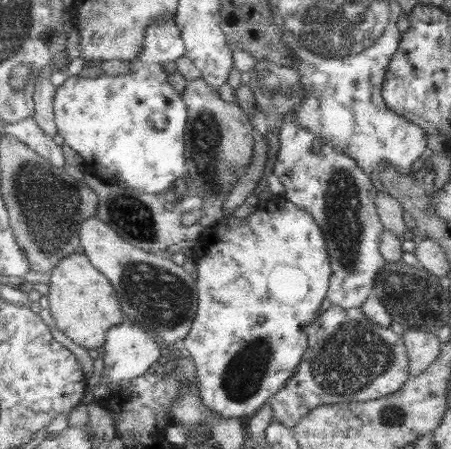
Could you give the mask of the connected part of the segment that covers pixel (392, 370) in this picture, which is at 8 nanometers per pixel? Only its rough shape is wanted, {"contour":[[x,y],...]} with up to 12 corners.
{"contour":[[361,308],[305,327],[296,374],[266,403],[294,427],[317,406],[410,378],[403,337]]}

